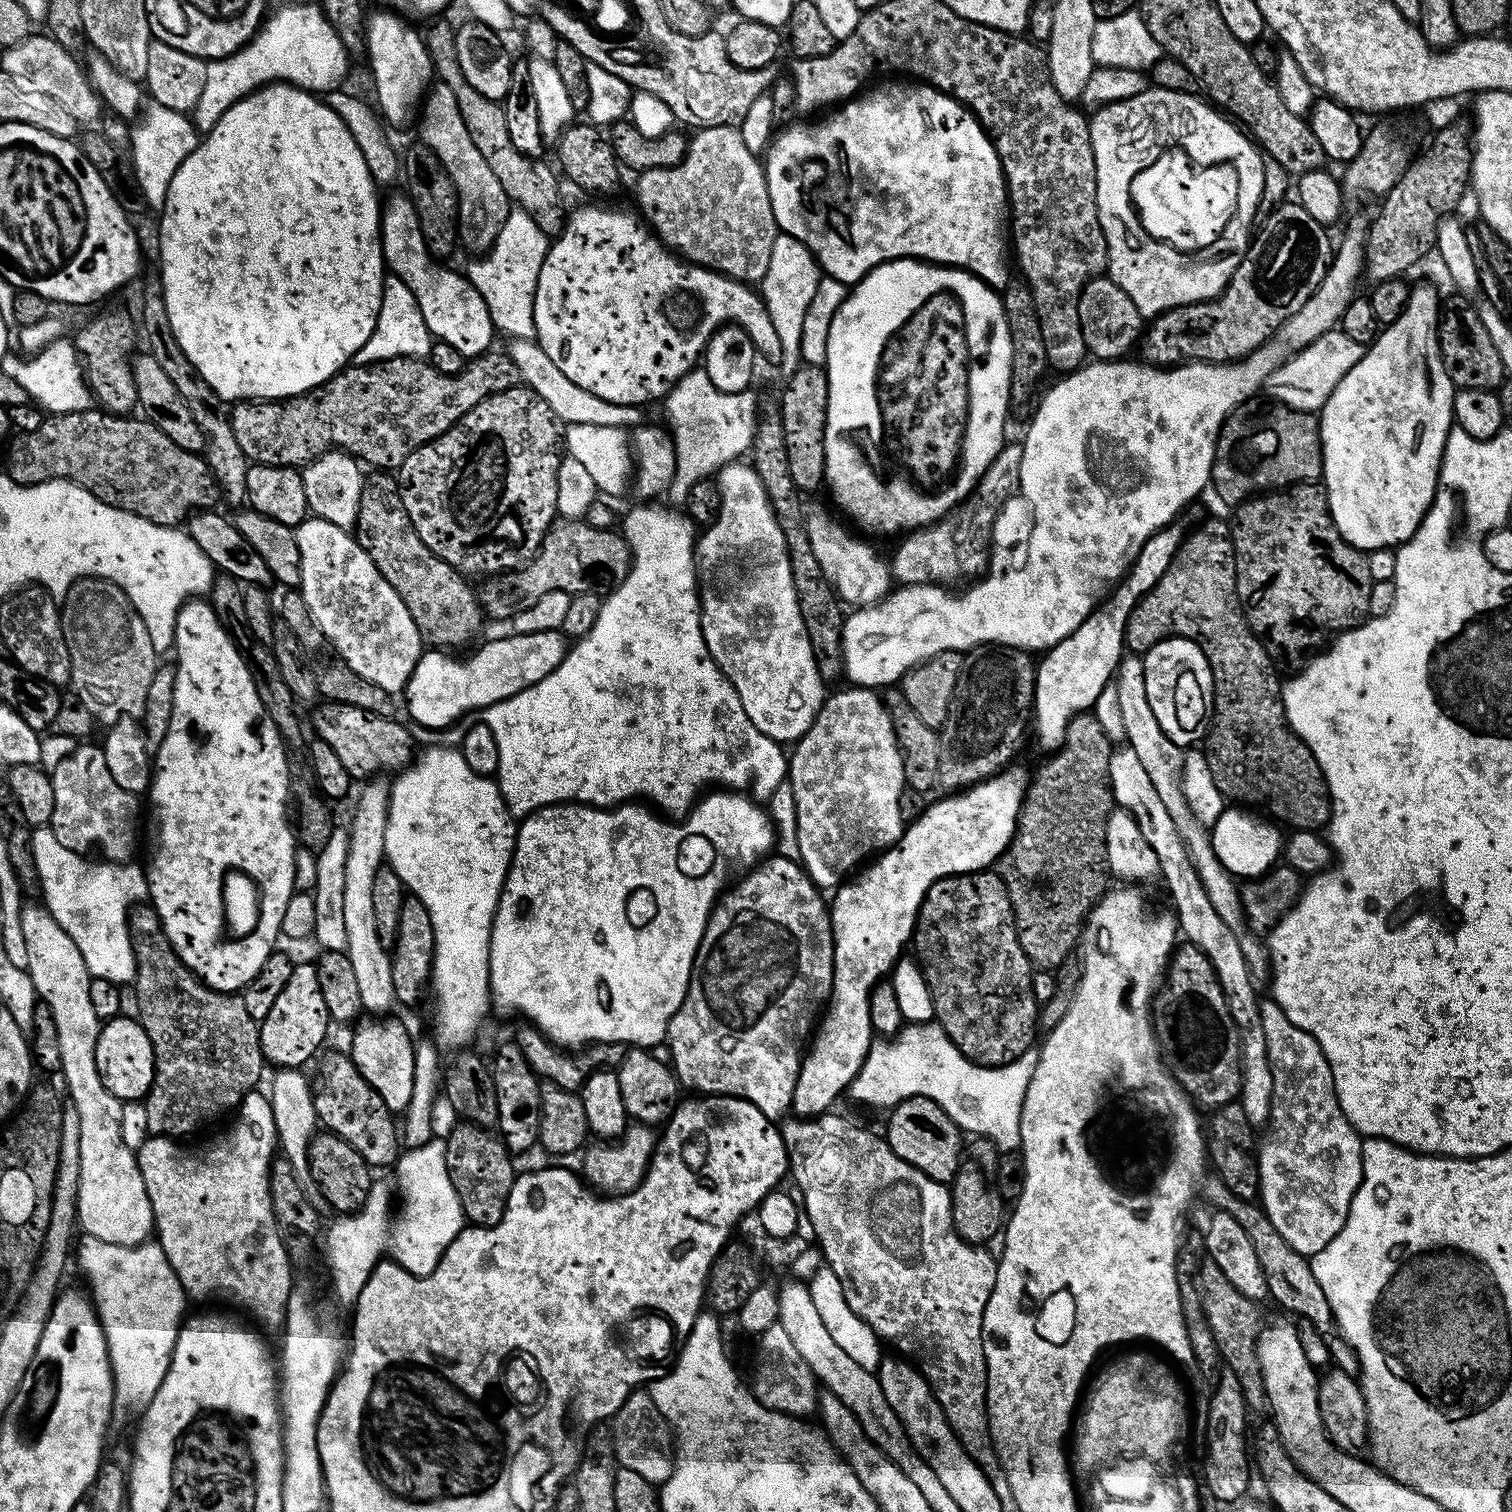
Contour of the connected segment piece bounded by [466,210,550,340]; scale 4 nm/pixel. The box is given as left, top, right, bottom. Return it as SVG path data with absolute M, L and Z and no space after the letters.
M509 211L502 230L496 235L496 242L487 249L481 260L476 260L466 269L468 281L482 294L486 306L490 310L490 318L497 329L505 332L505 337L514 340L535 340L536 327L534 326L534 294L538 274L542 270L542 262L548 253L550 237L522 211Z

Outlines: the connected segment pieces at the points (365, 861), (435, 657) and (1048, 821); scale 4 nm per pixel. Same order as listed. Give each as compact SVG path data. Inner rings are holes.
M370 782L361 785L357 789L356 812L352 820L352 826L347 831L348 850L346 860L345 885L343 886L343 922L346 925L347 946L346 951L350 958L354 974L357 976L357 985L361 1007L365 1011L384 1012L397 1003L392 982L391 955L381 944L376 928L376 918L374 917L374 902L372 900L372 886L376 872L383 865L385 854L385 826L388 819L388 792L376 784Z
M556 629L539 631L537 634L511 633L508 637L490 640L464 662L452 660L440 650L425 651L416 663L404 691L408 712L426 728L444 728L456 721L463 712L483 710L536 685L563 662L567 649L567 639ZM436 686L440 686L440 694L430 690Z
M1092 714L1075 716L1072 721L1074 726L1068 726L1064 736L1072 736L1078 748L1070 760L1054 758L1054 770L1048 774L1048 790L1054 794L1054 808L1040 814L1038 820L1034 816L1030 820L1022 818L1022 822L1016 822L1016 835L998 861L998 871L1016 916L1018 942L1037 969L1056 968L1071 954L1072 947L1075 944L1077 947L1081 939L1082 929L1092 908L1099 903L1110 884L1106 826L1108 815L1114 810L1108 778L1108 761L1113 759L1114 752L1108 749L1108 736Z

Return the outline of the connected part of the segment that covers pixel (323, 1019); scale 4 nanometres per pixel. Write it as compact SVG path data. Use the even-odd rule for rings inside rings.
M297 963L293 967L290 982L286 990L278 994L277 1001L266 1014L264 1020L259 1021L260 1045L265 1061L277 1069L303 1069L304 1063L319 1050L328 1036L330 1017L326 1010L326 1002L322 999L322 990L318 986L318 974L315 963Z

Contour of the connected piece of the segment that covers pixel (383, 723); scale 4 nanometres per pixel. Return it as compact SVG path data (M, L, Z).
M345 702L324 704L312 716L312 724L316 727L315 735L324 740L326 746L334 750L334 754L338 754L342 766L346 766L349 774L360 782L375 777L372 776L375 772L399 773L412 763L412 736L397 720Z

